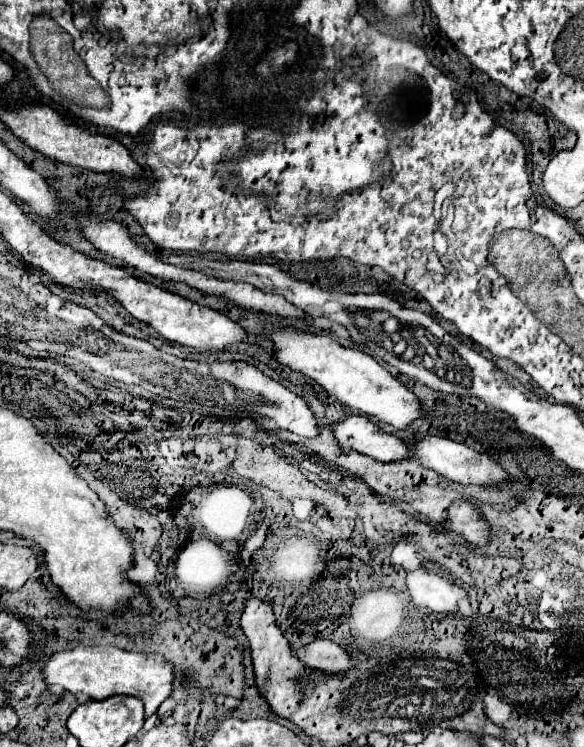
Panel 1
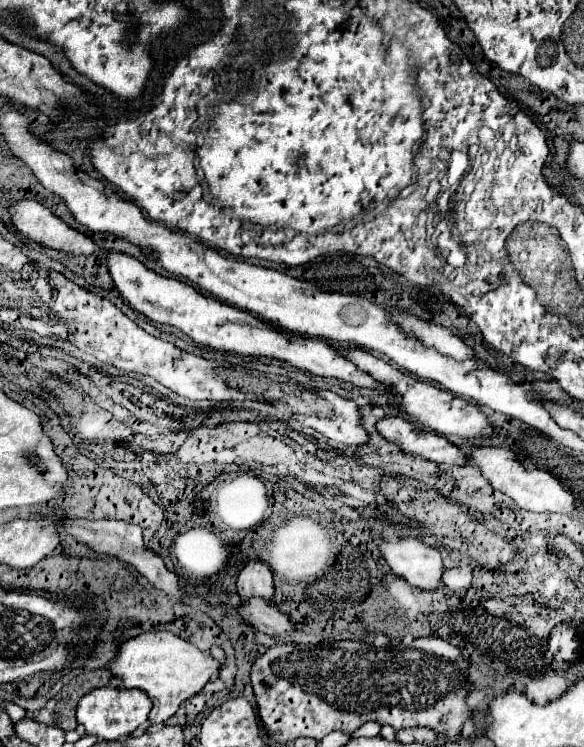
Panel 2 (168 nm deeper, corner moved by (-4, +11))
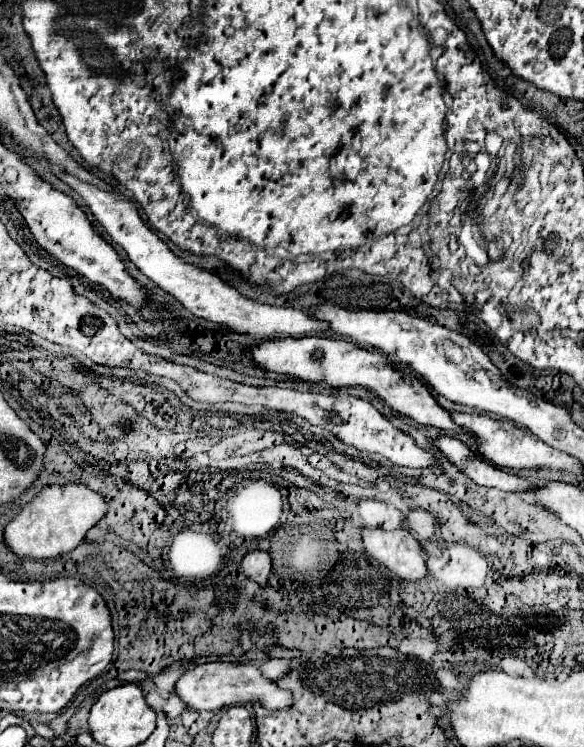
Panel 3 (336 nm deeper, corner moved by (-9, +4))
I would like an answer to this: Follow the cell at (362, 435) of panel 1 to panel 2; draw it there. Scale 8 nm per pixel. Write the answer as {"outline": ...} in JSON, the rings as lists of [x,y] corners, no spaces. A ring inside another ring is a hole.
{"outline":[[[404,418],[380,420],[376,428],[382,436],[396,442],[406,454],[418,454],[432,462],[444,462],[452,466],[470,464],[468,456],[458,446],[454,446],[450,440],[446,440],[444,436],[432,430],[422,430]]]}

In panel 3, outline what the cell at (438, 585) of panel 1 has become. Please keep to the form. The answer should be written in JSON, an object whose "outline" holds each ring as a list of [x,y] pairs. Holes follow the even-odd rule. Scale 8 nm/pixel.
{"outline":[[[363,529],[363,543],[377,561],[383,565],[395,565],[397,575],[409,581],[427,575],[427,561],[423,559],[423,545],[409,531],[383,531],[383,529]]]}

